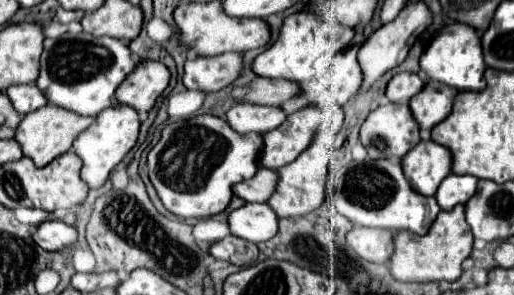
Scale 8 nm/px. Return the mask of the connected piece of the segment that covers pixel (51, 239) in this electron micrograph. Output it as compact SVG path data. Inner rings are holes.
M46 220L32 234L32 240L44 250L62 250L64 246L72 246L76 238L76 228L60 220Z

